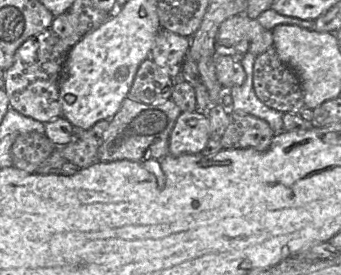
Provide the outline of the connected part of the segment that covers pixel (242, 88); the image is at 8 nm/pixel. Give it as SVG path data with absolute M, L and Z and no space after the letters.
M247 52L241 64L246 73L245 83L230 88L232 111L238 114L250 114L266 121L275 135L284 132L283 116L285 113L266 106L258 99L253 87L253 68L256 56Z

